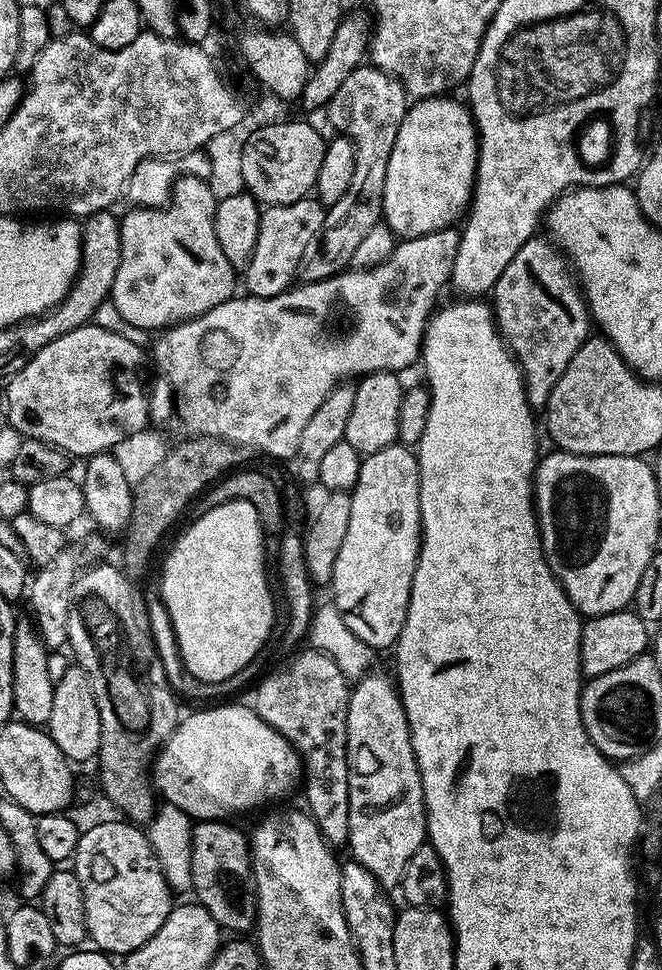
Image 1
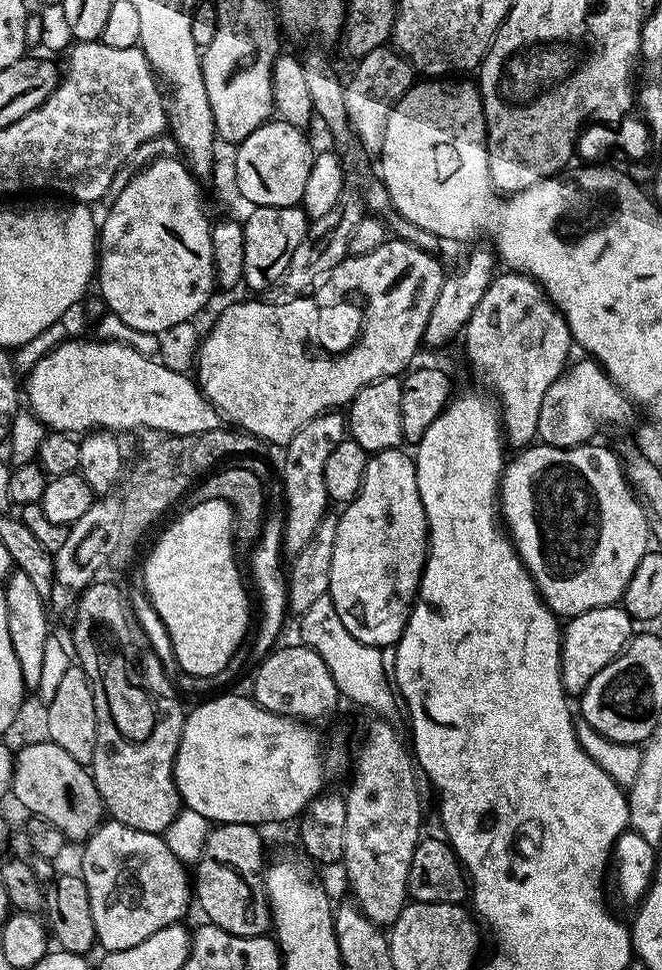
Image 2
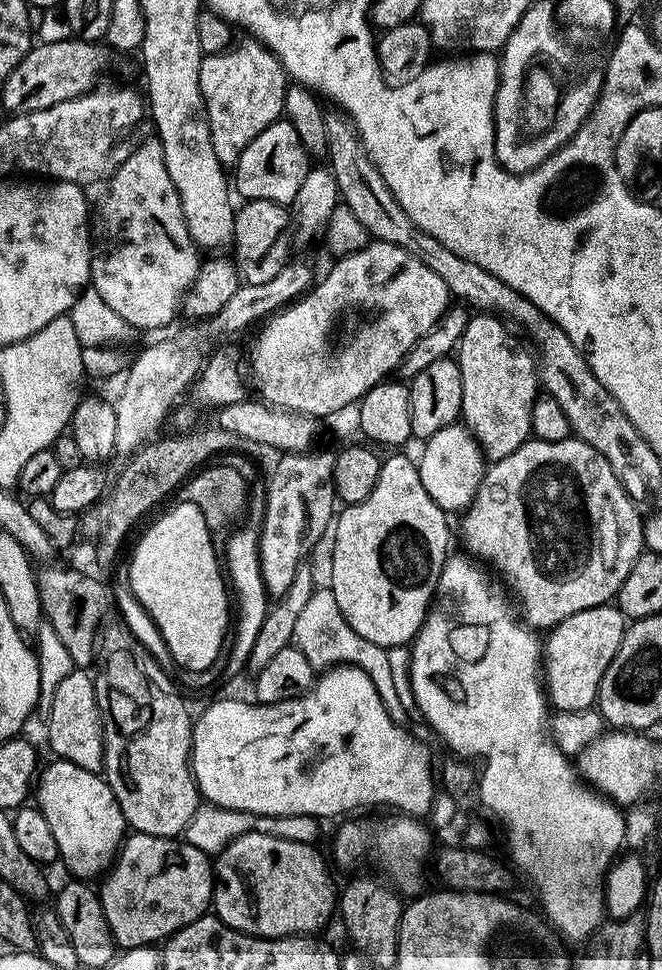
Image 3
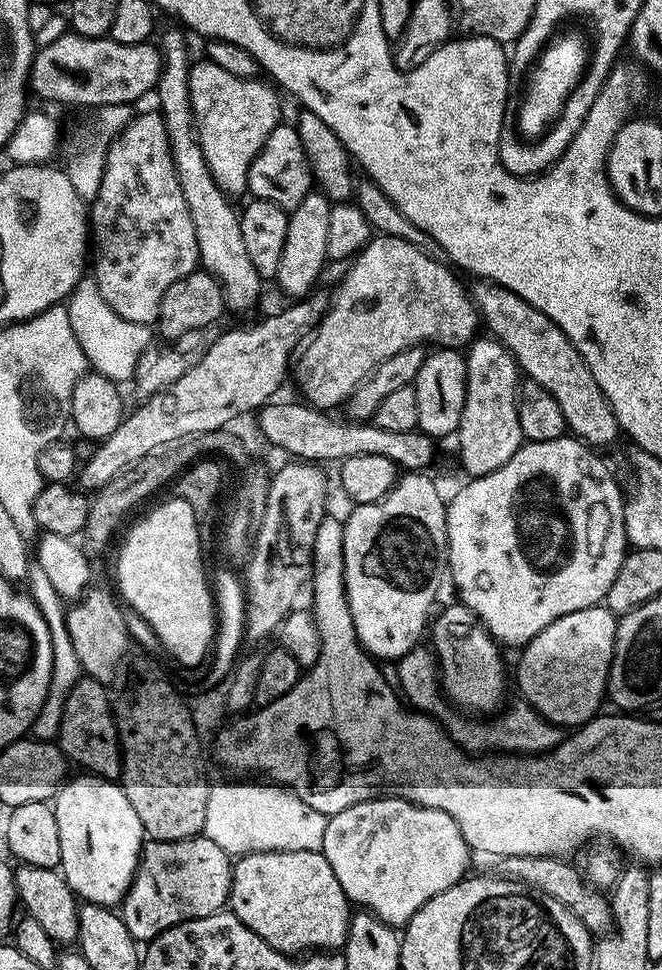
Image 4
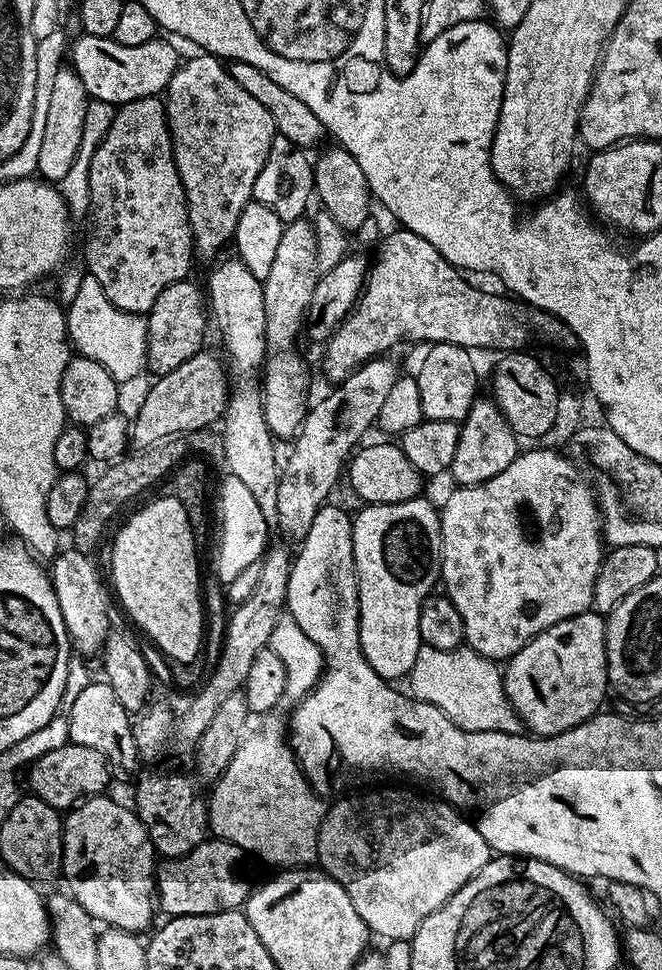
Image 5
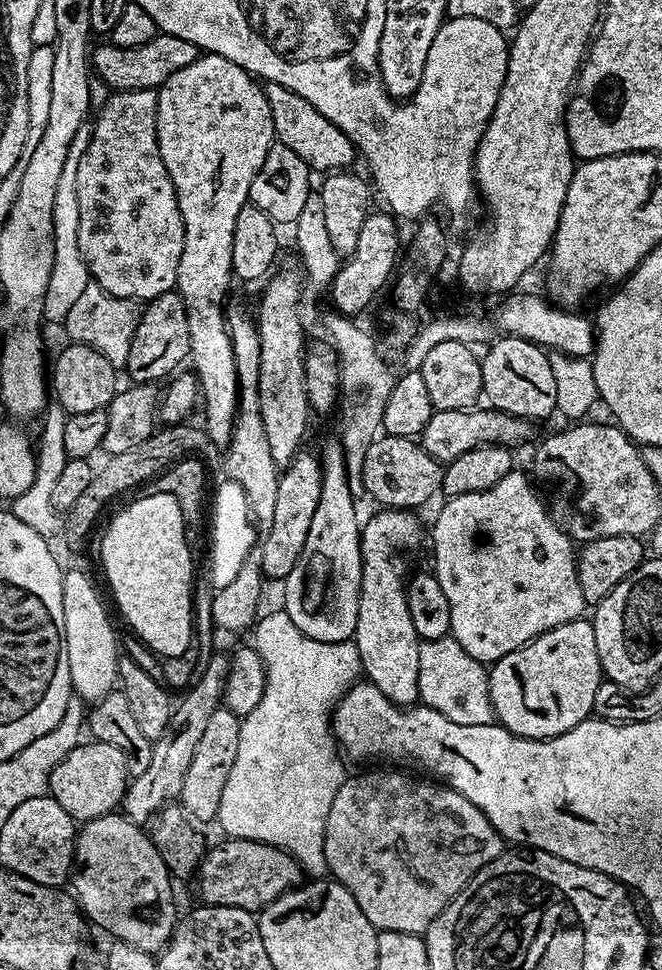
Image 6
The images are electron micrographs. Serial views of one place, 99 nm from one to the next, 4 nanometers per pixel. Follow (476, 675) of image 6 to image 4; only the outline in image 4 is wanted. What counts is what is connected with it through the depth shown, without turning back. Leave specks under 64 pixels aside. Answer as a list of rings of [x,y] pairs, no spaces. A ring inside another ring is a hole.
[[[424,647],[412,648],[400,661],[397,661],[395,668],[397,668],[396,674],[400,682],[400,684],[398,683],[399,689],[405,699],[410,700],[411,707],[437,719],[453,743],[459,745],[465,752],[480,754],[483,753],[480,751],[484,749],[494,748],[498,750],[497,752],[506,754],[539,754],[548,752],[561,743],[564,737],[563,729],[557,724],[552,724],[544,716],[538,715],[522,698],[516,698],[516,701],[504,714],[499,713],[495,717],[496,722],[472,724],[468,728],[464,720],[466,718],[454,711],[441,696],[438,683],[438,662],[433,651],[429,647],[428,649]]]

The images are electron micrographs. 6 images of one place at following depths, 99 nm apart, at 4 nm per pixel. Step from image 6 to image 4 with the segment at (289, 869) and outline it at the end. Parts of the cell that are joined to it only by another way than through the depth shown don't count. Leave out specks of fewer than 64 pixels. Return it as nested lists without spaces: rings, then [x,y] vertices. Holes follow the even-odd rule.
[[[203,834],[191,836],[185,840],[148,840],[140,852],[140,861],[136,867],[132,885],[128,893],[124,896],[122,907],[119,909],[121,918],[126,922],[126,930],[130,930],[130,934],[137,942],[147,942],[154,939],[158,934],[170,930],[176,924],[181,924],[187,920],[193,920],[194,918],[206,918],[210,914],[221,911],[228,903],[228,891],[232,885],[232,865],[233,861],[230,859],[228,853],[222,851],[218,846],[214,846],[214,842],[210,842],[210,838],[206,838]]]

